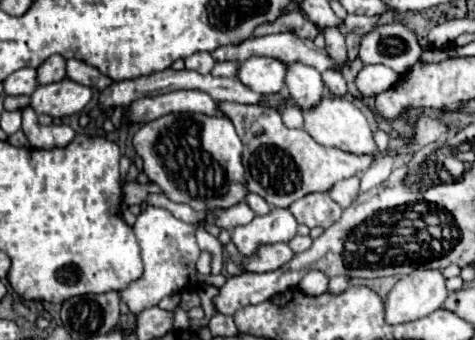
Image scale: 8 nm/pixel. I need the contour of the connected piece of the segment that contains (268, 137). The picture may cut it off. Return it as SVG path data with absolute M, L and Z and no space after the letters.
M222 102L220 110L234 122L236 132L244 142L242 162L250 192L262 196L274 208L288 208L292 202L312 192L328 192L332 184L364 172L374 160L374 156L354 156L340 148L326 148L314 142L304 130L286 128L280 112L270 106Z

